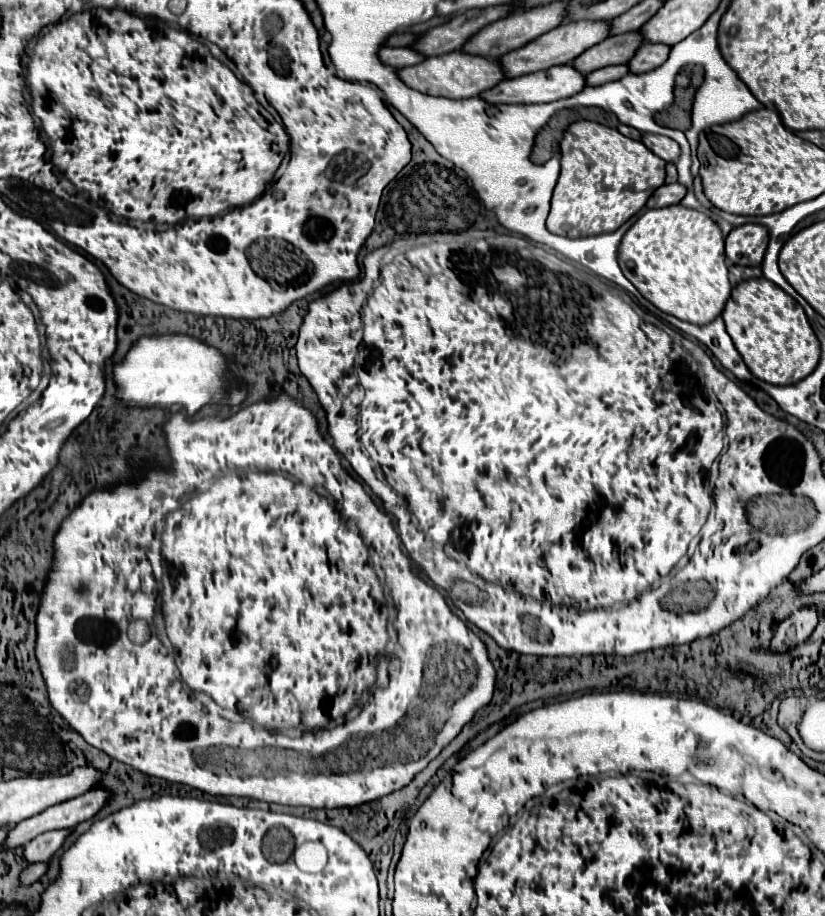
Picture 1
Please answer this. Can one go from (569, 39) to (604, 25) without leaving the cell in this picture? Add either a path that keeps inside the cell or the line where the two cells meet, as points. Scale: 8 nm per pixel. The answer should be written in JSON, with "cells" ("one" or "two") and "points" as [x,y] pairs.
{"cells":"one","points":[[586,33]]}

